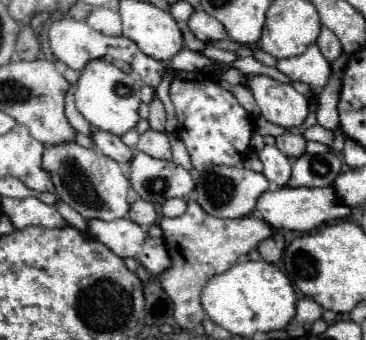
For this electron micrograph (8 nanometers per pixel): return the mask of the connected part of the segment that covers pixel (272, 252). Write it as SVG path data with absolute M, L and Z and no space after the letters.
M275 232L271 238L263 240L257 250L259 250L259 254L261 254L263 260L267 260L267 262L277 262L277 260L281 258L281 254L283 254L283 246L285 246L283 234L281 234L281 232Z

